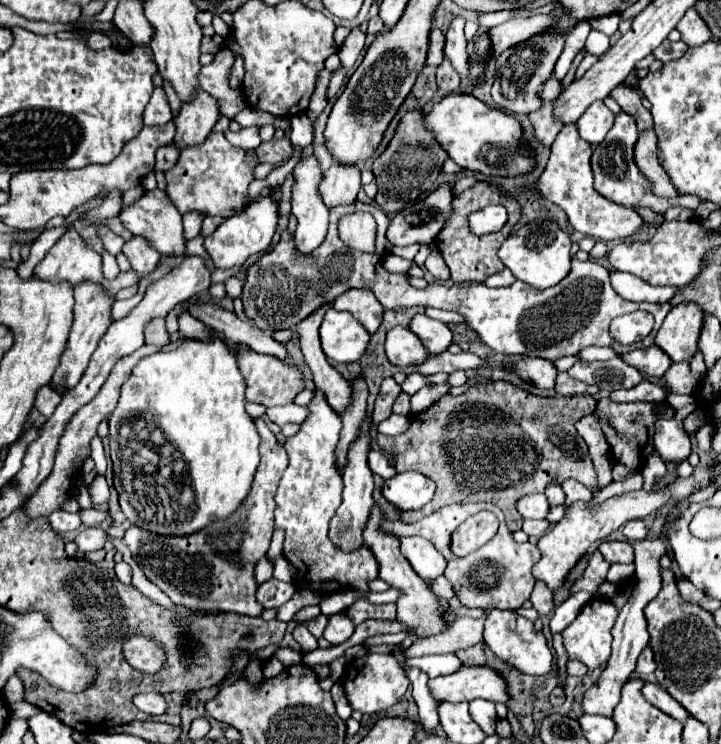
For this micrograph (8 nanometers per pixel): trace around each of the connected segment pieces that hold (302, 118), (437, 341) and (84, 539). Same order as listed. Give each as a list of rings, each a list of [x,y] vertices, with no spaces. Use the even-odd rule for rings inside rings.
[[[297,113],[291,117],[291,133],[289,133],[293,147],[309,147],[313,143],[313,125],[305,113]]]
[[[417,313],[411,321],[409,327],[413,333],[417,333],[417,337],[423,341],[423,345],[427,347],[427,351],[431,355],[437,355],[441,351],[445,351],[451,345],[451,331],[445,323],[435,321],[431,317],[427,317],[425,313]]]
[[[87,527],[87,529],[83,529],[77,535],[75,543],[77,543],[77,547],[79,547],[81,553],[103,549],[103,545],[107,543],[107,531],[99,529],[99,527]]]

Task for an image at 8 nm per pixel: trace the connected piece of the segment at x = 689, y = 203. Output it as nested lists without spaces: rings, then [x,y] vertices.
[[[619,113],[615,117],[615,125],[607,133],[605,141],[601,141],[591,155],[595,189],[599,189],[599,193],[603,193],[603,197],[607,197],[609,201],[615,201],[617,205],[623,205],[627,209],[651,209],[653,213],[661,213],[661,215],[669,207],[675,207],[675,205],[679,205],[683,209],[697,209],[701,199],[697,199],[693,195],[663,199],[663,197],[655,197],[655,193],[651,193],[651,183],[647,181],[647,177],[643,177],[643,173],[639,173],[639,167],[633,161],[633,149],[635,149],[637,139],[639,139],[639,133],[637,133],[635,119],[629,117],[627,113]]]

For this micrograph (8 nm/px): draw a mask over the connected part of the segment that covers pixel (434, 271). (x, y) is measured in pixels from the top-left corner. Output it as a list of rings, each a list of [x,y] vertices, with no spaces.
[[[433,243],[431,247],[433,247],[433,249],[431,249],[431,253],[429,253],[427,261],[425,261],[425,267],[427,267],[427,271],[429,271],[435,279],[447,281],[447,279],[449,279],[449,267],[445,265],[445,261],[443,261],[443,257],[441,257],[437,245]]]

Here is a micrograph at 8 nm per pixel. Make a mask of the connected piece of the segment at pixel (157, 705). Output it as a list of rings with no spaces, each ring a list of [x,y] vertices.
[[[139,693],[139,695],[133,697],[133,705],[139,711],[143,711],[147,715],[153,715],[153,717],[155,715],[163,715],[165,707],[167,707],[165,699],[159,693]]]

